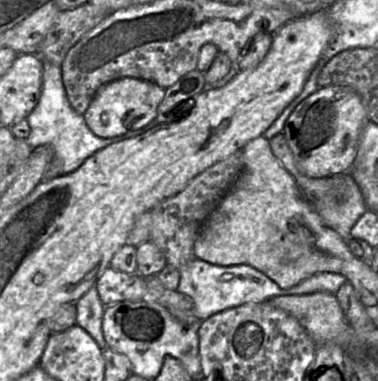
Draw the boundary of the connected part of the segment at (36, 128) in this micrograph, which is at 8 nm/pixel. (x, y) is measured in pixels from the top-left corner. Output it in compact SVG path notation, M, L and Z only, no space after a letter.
M38 53L37 56L43 63L43 83L38 104L27 117L31 131L26 140L32 149L43 145L50 147L53 152L53 158L59 160L61 163L61 175L72 173L88 157L108 145L136 137L157 125L155 122L152 122L141 129L129 131L112 138L96 136L87 126L84 114L78 114L70 105L62 81L61 68L45 60Z

